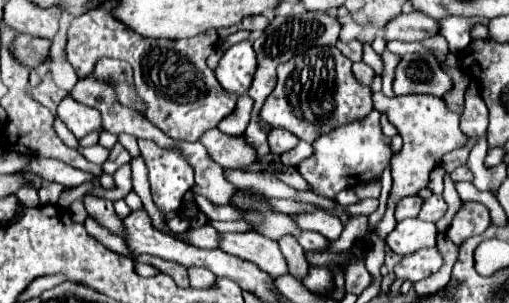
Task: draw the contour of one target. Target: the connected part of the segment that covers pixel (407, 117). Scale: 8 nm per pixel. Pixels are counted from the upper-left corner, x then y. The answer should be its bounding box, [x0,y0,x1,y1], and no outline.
[372,92,466,242]

